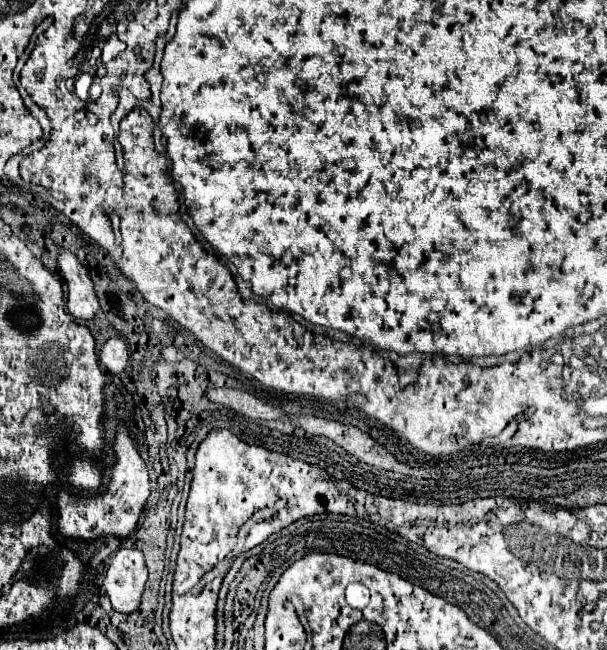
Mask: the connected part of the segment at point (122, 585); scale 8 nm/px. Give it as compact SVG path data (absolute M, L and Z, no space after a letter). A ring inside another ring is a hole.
M120 549L112 557L108 575L104 579L104 589L110 597L112 607L124 615L134 613L140 607L146 579L148 569L142 551Z

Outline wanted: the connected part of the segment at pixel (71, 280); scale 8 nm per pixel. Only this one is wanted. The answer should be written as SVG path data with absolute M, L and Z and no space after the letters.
M58 247L58 269L68 285L68 311L76 319L92 319L98 311L98 299L94 295L88 271L80 265L76 255L64 247Z

